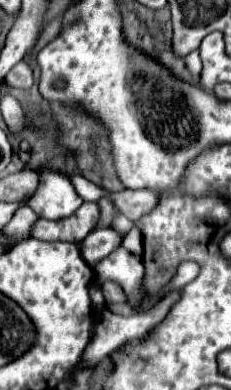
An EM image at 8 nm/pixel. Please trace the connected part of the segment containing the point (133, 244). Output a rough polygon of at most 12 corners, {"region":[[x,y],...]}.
{"region":[[137,228],[126,235],[122,246],[135,255],[143,252],[143,241]]}

